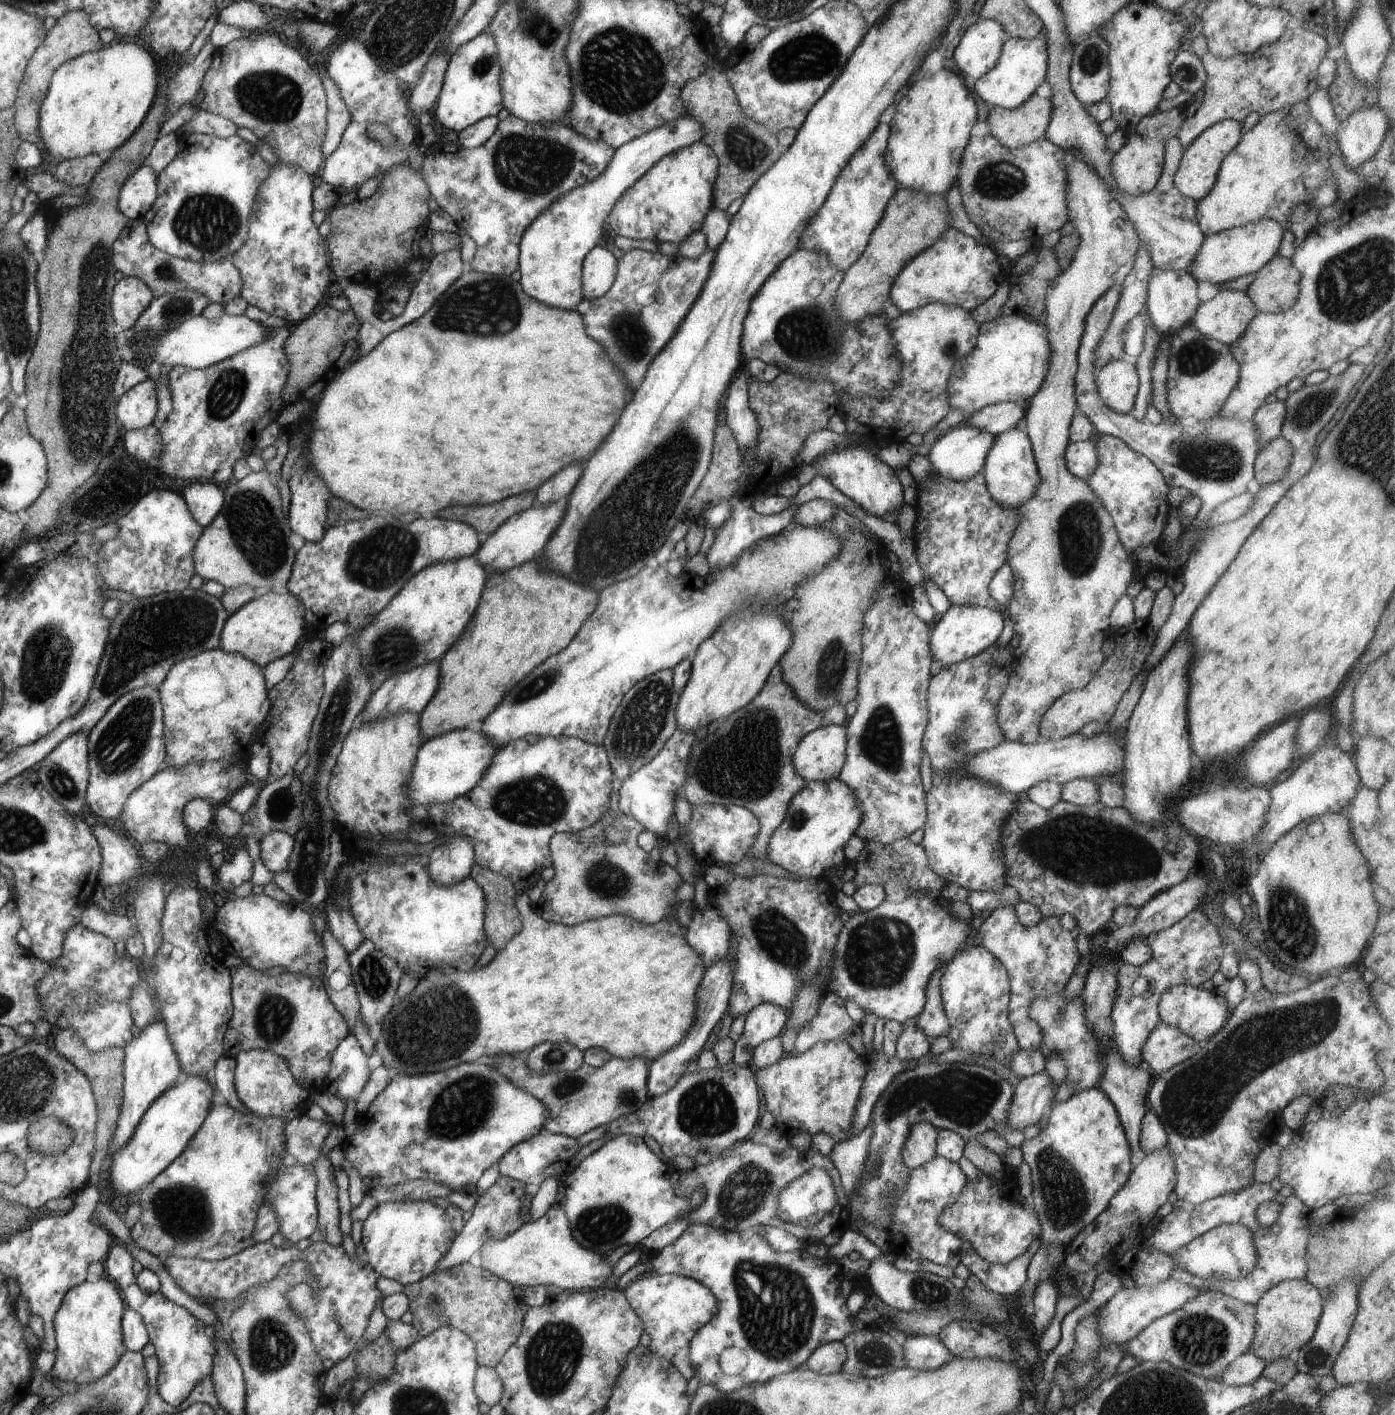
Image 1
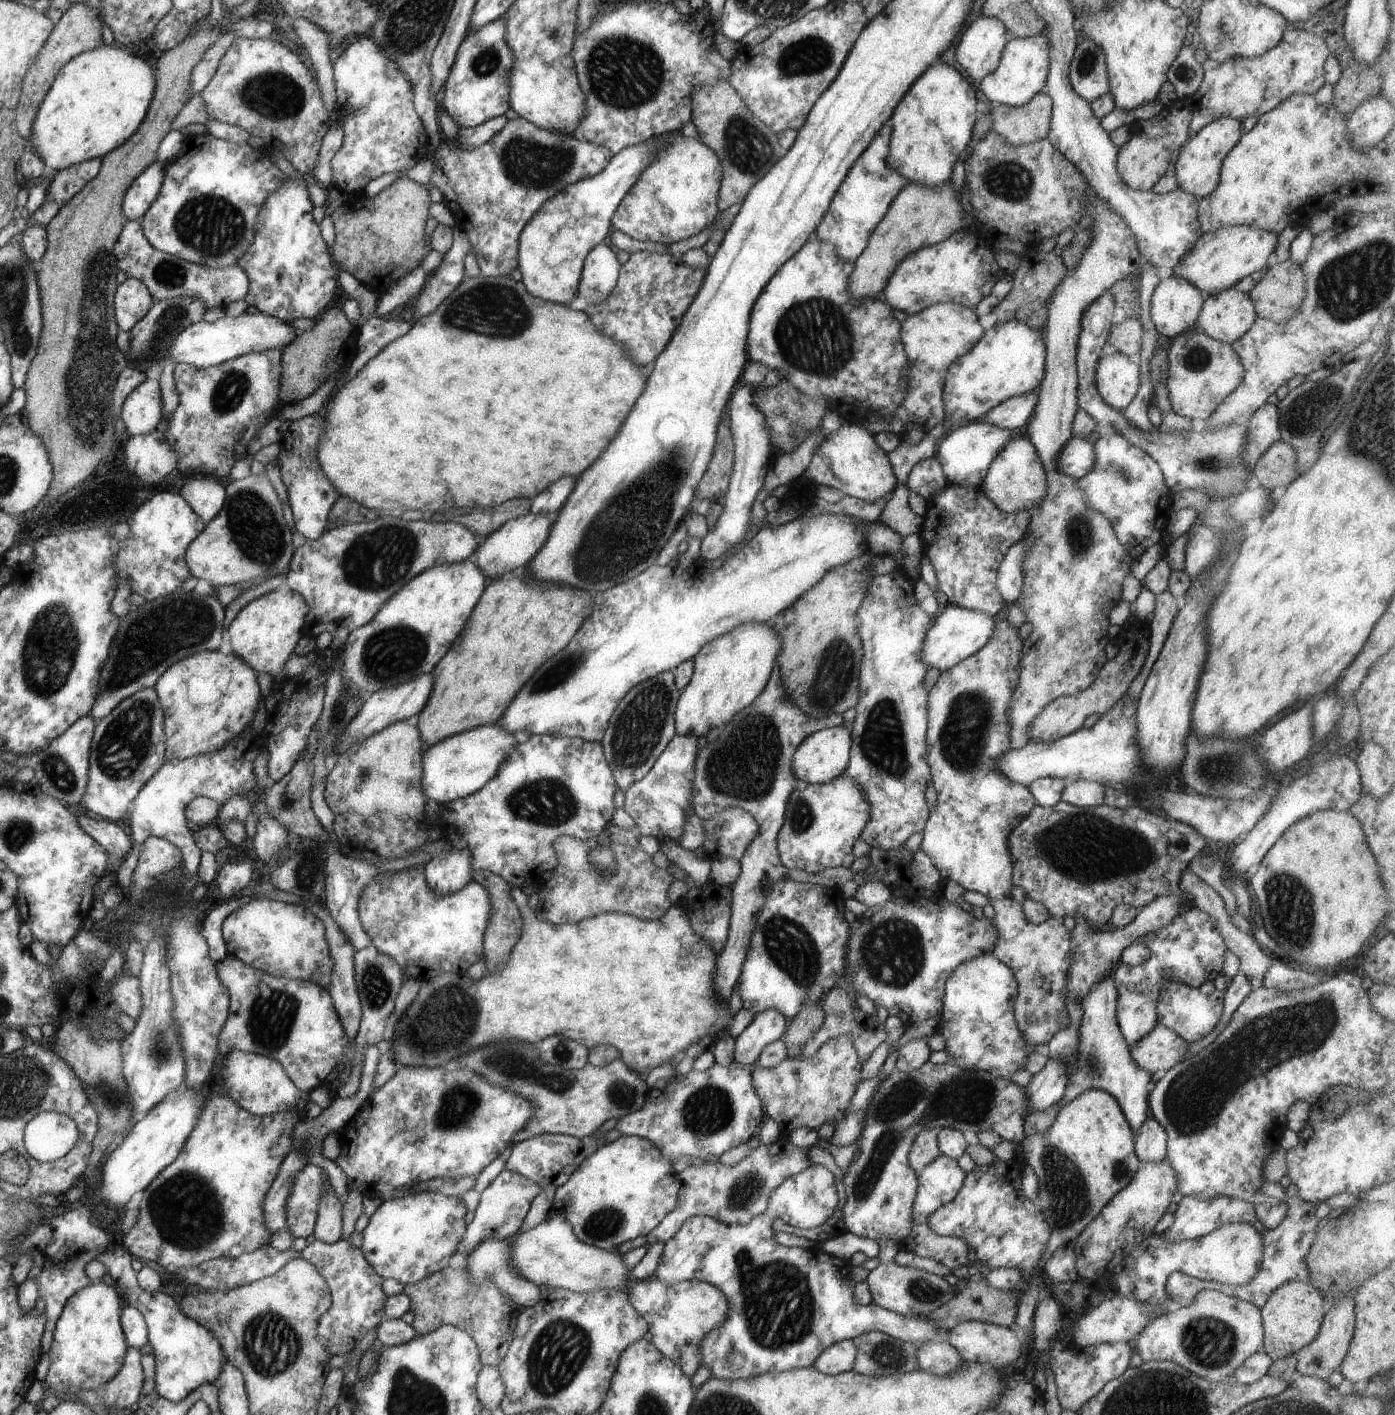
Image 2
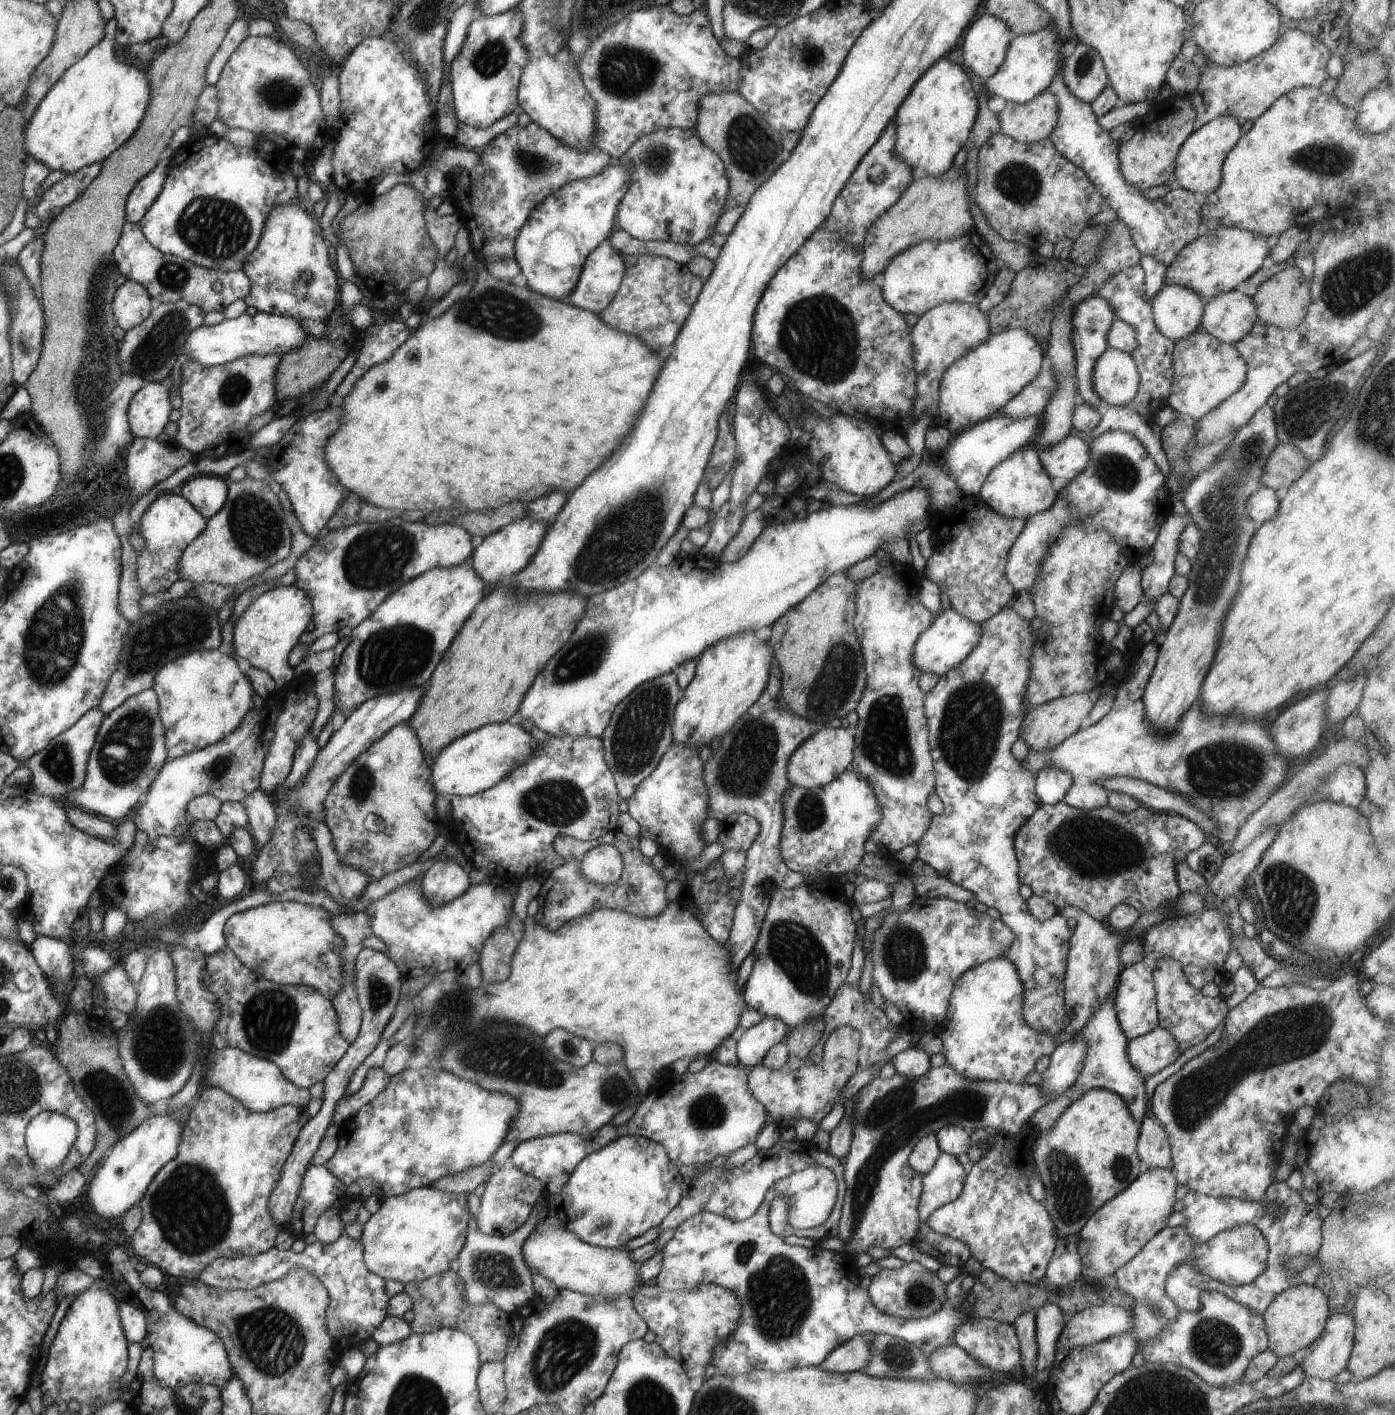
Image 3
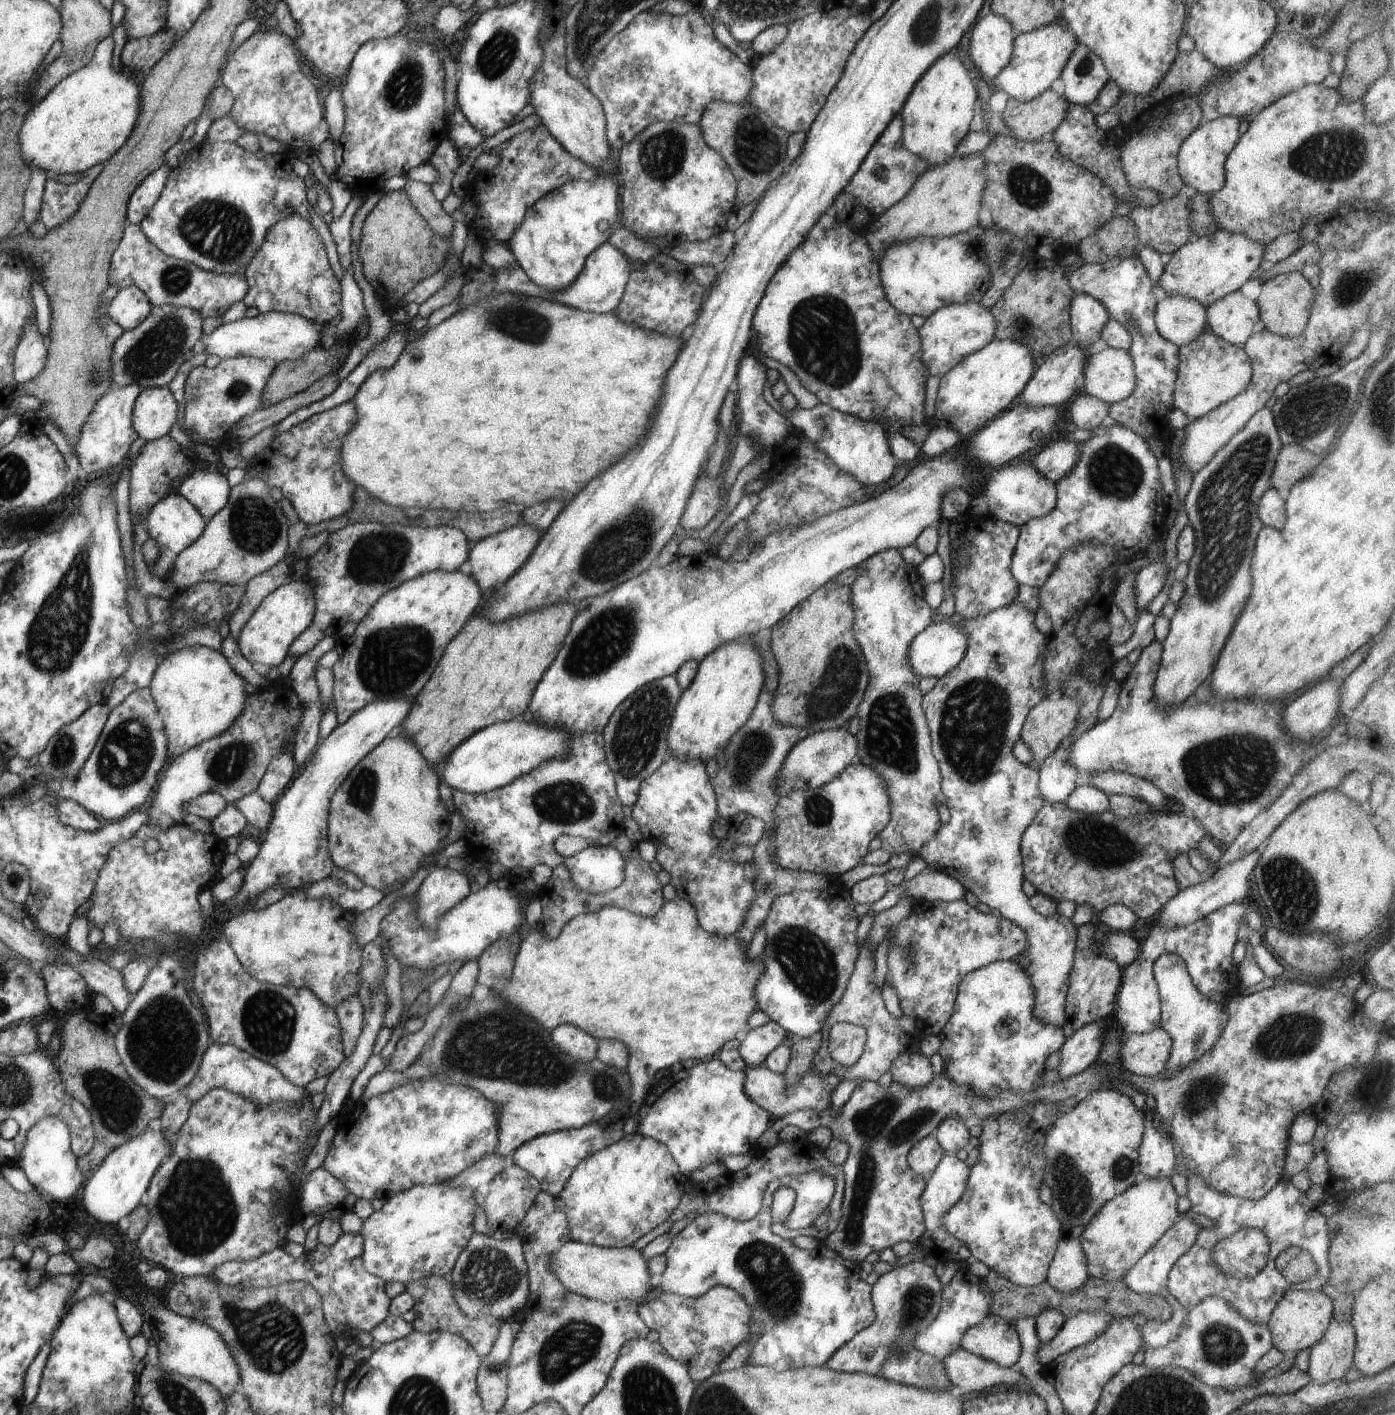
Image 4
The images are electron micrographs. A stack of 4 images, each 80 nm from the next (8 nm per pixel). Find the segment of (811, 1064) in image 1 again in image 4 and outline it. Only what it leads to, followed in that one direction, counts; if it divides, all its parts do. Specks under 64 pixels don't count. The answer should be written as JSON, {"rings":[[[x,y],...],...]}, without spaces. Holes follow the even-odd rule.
{"rings":[[[836,1023],[828,1034],[827,1043],[831,1057],[843,1067],[855,1069],[865,1051],[867,1030],[852,1023]],[[764,1065],[749,1067],[744,1071],[746,1094],[760,1106],[760,1108],[768,1111],[773,1120],[802,1109],[812,1109],[816,1112],[826,1110],[831,1105],[830,1093],[839,1081],[839,1079],[835,1077],[823,1075],[812,1070],[808,1071],[798,1084],[789,1086],[785,1084],[783,1074],[772,1072]]]}

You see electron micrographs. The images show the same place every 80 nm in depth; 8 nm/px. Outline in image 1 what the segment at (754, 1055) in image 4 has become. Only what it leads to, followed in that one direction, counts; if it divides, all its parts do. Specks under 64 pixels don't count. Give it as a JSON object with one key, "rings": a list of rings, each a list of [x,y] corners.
{"rings":[[[762,1003],[748,1014],[743,1033],[734,1045],[732,1061],[737,1065],[749,1067],[753,1050],[761,1043],[778,1037],[783,1033],[787,1012],[772,1003]]]}

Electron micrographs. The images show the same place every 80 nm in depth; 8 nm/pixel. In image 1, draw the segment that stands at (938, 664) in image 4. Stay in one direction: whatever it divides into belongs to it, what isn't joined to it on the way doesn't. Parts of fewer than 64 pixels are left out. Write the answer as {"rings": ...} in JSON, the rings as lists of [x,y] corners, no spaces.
{"rings":[[[951,604],[944,614],[937,616],[931,627],[929,645],[933,660],[938,660],[945,667],[976,656],[997,641],[1004,630],[1004,622],[1006,619],[997,610]]]}

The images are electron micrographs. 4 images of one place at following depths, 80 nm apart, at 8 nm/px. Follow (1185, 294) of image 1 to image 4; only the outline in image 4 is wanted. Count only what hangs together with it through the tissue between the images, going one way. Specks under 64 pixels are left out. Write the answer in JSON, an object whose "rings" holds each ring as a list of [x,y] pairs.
{"rings":[[[1166,295],[1158,301],[1155,323],[1159,333],[1178,348],[1186,346],[1207,330],[1207,312],[1197,300]]]}

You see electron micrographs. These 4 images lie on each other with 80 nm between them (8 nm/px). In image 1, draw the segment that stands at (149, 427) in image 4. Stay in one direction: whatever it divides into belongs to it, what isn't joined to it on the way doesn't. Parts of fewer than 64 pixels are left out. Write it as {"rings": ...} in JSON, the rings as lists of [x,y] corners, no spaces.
{"rings":[[[152,379],[133,386],[117,399],[115,413],[127,431],[146,428],[154,422],[158,412],[156,382]]]}

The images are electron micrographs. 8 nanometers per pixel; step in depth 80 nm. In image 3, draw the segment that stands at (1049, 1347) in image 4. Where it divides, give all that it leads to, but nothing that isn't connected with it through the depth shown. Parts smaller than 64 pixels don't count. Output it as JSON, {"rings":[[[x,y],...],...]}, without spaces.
{"rings":[[[1116,1305],[1085,1308],[1066,1319],[1058,1337],[1057,1350],[1090,1346],[1123,1332],[1131,1332],[1132,1323],[1132,1311]]]}

